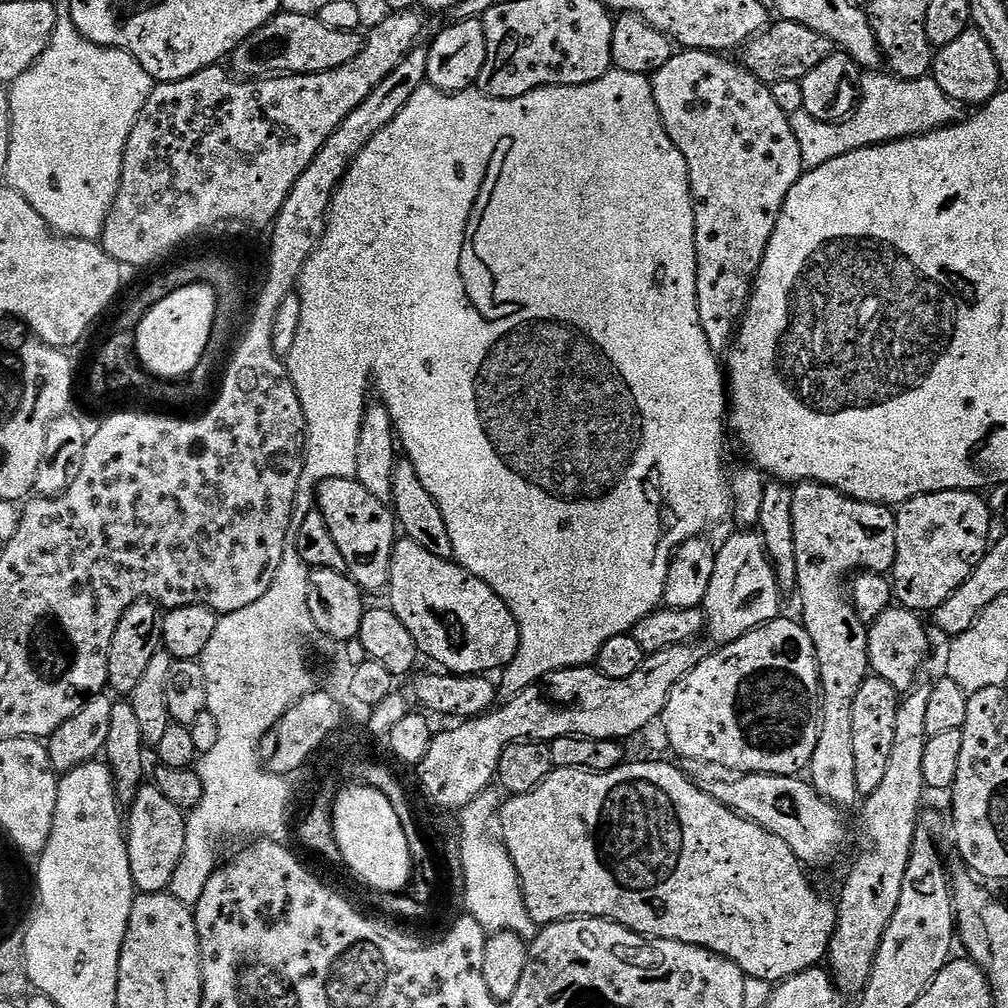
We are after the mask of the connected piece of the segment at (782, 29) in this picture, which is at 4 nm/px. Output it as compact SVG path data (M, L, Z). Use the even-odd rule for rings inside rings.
M777 19L743 45L742 64L754 74L754 78L770 86L774 82L804 80L806 74L810 74L810 70L814 70L818 62L824 62L832 51L834 51L834 45L830 42L830 38L822 34L814 34L814 30L809 30L798 22Z

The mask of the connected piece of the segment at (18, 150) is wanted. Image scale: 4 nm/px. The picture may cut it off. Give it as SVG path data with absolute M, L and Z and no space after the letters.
M57 7L56 18L56 32L42 58L10 85L12 137L6 184L42 214L53 232L99 241L110 206L116 200L130 130L142 106L146 106L146 98L150 98L154 81L125 49L103 48L85 38L73 26L67 7Z

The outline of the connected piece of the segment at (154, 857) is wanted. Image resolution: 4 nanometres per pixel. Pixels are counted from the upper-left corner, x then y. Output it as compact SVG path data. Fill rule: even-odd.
M145 783L138 790L138 794L134 798L134 802L126 812L126 839L128 841L128 857L130 858L130 874L134 878L137 889L140 892L162 892L165 891L170 882L170 878L174 878L174 870L178 870L178 862L182 862L182 849L186 847L186 812L185 809L174 806L174 802L170 802L170 798L166 798L166 794L162 794L162 790L156 788L155 783Z

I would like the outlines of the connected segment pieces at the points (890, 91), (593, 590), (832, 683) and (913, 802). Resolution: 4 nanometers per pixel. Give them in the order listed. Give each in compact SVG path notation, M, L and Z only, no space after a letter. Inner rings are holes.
M872 70L861 79L860 100L856 108L845 120L836 123L822 122L818 118L810 118L805 112L795 112L791 117L794 138L798 138L798 146L802 150L802 166L805 170L826 166L826 162L834 162L834 158L842 158L842 154L850 154L854 150L862 150L879 144L889 144L895 140L905 140L911 136L925 136L939 128L949 128L962 119L962 105L931 75L917 80L901 80L884 70Z
M610 70L610 71L609 71L609 72L607 72L607 74L606 74L606 75L605 75L605 76L603 76L603 77L602 77L602 78L598 78L598 79L597 79L597 80L595 80L595 81L594 81L594 82L586 82L586 83L585 83L585 84L583 84L583 85L582 85L582 86L558 86L558 87L557 87L557 88L539 88L539 89L538 89L538 90L534 90L534 91L533 91L533 92L531 92L531 93L530 93L530 94L522 94L522 98L510 98L510 99L509 99L509 100L499 100L499 99L498 99L498 98L490 98L490 97L489 97L489 96L484 96L484 95L482 95L482 93L481 93L481 92L479 92L479 90L469 90L469 91L464 91L464 92L443 92L443 91L442 91L442 90L440 90L440 89L436 89L436 88L435 88L435 86L433 86L433 85L432 85L432 84L429 84L429 83L427 83L427 82L425 82L425 83L424 83L424 85L422 85L422 86L421 86L421 88L419 88L419 89L418 89L418 90L414 90L414 98L410 98L410 102L406 102L406 106L402 106L402 110L401 110L401 111L400 111L400 112L399 112L399 113L398 113L398 115L397 115L397 116L395 116L395 117L394 117L394 119L392 119L392 121L390 121L390 122L389 122L389 124L388 124L388 125L386 125L386 126L385 126L385 128L383 128L383 129L382 129L382 130L378 130L378 134L374 134L374 138L370 138L370 142L369 142L369 143L368 143L368 145L366 145L366 146L365 146L365 147L364 147L364 148L363 148L363 149L362 149L362 150L361 150L361 152L360 152L360 153L358 153L358 155L357 155L357 156L356 156L356 157L355 157L355 158L353 158L353 159L352 159L352 165L351 165L351 166L349 166L349 167L348 167L348 172L347 172L347 174L345 174L345 175L344 175L344 176L343 176L343 178L341 178L341 180L340 180L340 184L339 184L339 186L338 186L338 187L336 187L336 190L335 190L335 192L333 192L333 193L332 193L332 204L331 204L331 205L330 205L330 206L329 206L329 207L328 207L328 221L327 221L327 222L326 222L326 226L325 226L325 227L324 227L324 236L323 236L323 237L322 237L322 238L321 238L321 239L320 239L320 245L318 245L318 247L316 247L316 248L315 248L315 250L314 250L314 251L313 251L313 252L312 252L312 256L311 256L311 257L310 257L310 259L308 259L308 261L307 261L307 262L306 262L306 266L305 266L305 267L304 267L304 269L303 269L303 270L302 270L302 274L301 274L301 275L300 275L300 278L299 278L299 281L298 281L298 295L299 295L299 298L300 298L300 302L301 302L301 304L302 304L302 318L301 318L301 319L299 319L299 321L298 321L298 334L297 334L297 335L296 335L296 336L295 336L295 337L294 337L294 350L290 350L290 354L289 354L289 355L288 355L288 356L287 356L287 357L286 357L286 363L287 363L287 366L288 366L288 373L289 373L289 374L290 374L290 378L291 378L291 379L292 379L292 381L293 381L293 382L294 382L294 386L295 386L295 387L296 387L296 393L297 393L297 394L298 394L298 398L299 398L299 399L300 399L300 401L301 401L301 402L302 402L302 410L303 410L303 411L304 411L304 417L305 417L305 418L306 418L306 426L307 426L307 427L308 427L308 435L307 435L307 436L305 436L305 437L304 437L304 476L303 476L303 477L302 477L302 479L301 479L301 480L300 480L300 487L301 487L301 489L304 489L304 490L308 490L308 488L309 488L309 490L315 490L315 489L317 489L317 488L319 488L319 486L320 486L320 483L321 483L321 482L323 482L323 480L329 480L329 479L330 479L330 478L353 478L353 477L355 477L355 475L356 475L356 447L357 447L357 446L358 446L358 434L359 434L359 433L360 433L360 423L361 423L361 422L362 422L362 418L363 418L363 417L364 417L364 410L365 410L365 407L366 407L366 405L367 405L367 404L368 404L368 403L369 403L369 400L370 400L370 397L368 397L368 387L370 387L370 386L371 386L371 384L372 384L372 380L373 380L373 382L374 382L374 383L376 383L376 388L377 388L377 390L378 390L378 391L380 391L380 392L381 392L381 394L382 394L382 395L384 395L384 396L381 396L381 397L382 397L382 403L383 403L383 404L385 404L385 405L386 405L386 406L387 406L387 408L388 408L388 409L389 409L389 410L390 410L390 418L391 418L391 419L392 419L392 426L393 426L393 429L394 429L394 432L395 432L395 435L396 435L396 436L397 436L397 437L398 437L398 444L399 444L399 447L400 447L400 448L401 448L401 449L402 449L402 452L403 452L403 455L404 455L404 456L405 456L405 457L406 457L406 458L407 458L407 460L409 460L409 462L410 462L410 463L411 463L411 464L412 464L412 465L414 465L414 467L416 467L416 469L417 469L417 470L418 470L418 478L422 478L422 486L426 486L426 490L430 490L430 498L434 498L434 502L438 502L438 510L442 510L442 518L446 518L446 530L450 530L450 542L451 542L451 543L452 543L452 554L453 554L453 557L454 557L454 559L455 559L455 561L456 561L456 563L457 563L457 564L460 564L460 565L462 565L462 566L463 566L463 567L464 567L464 568L465 568L465 569L466 569L466 571L467 571L467 572L469 572L469 573L470 573L470 574L474 574L474 575L475 575L475 576L477 576L477 577L478 577L478 578L482 578L482 579L483 579L483 580L484 580L484 581L485 581L485 582L486 582L486 586L490 586L490 590L494 590L494 594L498 594L498 598L502 598L502 602L506 602L506 606L507 606L507 607L508 607L508 609L509 609L509 610L510 610L510 614L514 614L514 622L518 622L518 634L519 634L519 635L520 635L520 645L519 645L519 646L518 646L518 654L514 654L514 658L513 658L513 659L512 659L512 660L511 660L511 661L510 661L510 662L509 662L509 664L508 664L508 665L506 665L506 666L505 666L505 668L503 668L503 669L502 669L502 671L501 671L501 672L500 672L500 673L499 673L499 676L500 676L500 680L499 680L499 679L498 679L498 696L499 696L499 699L500 699L500 700L501 700L501 701L504 701L504 702L507 702L507 701L510 701L510 700L513 700L513 698L514 698L514 697L516 697L516 696L517 696L517 695L518 695L518 694L522 694L522 690L526 690L526 689L527 689L527 688L529 688L529 687L530 687L530 685L531 685L531 684L539 684L539 683L540 683L540 681L541 681L541 680L543 680L543 679L544 679L544 677L546 677L546 676L548 676L548 675L550 675L550 674L551 674L551 673L552 673L552 672L557 672L557 671L558 671L558 670L562 670L562 669L563 669L563 668L583 668L583 667L585 667L585 666L588 666L588 665L591 665L591 664L592 664L592 663L593 663L593 661L595 661L595 658L596 658L596 655L597 655L597 654L598 654L598 650L602 650L602 646L606 646L606 642L610 642L610 638L618 638L618 637L619 637L619 636L626 636L626 635L629 635L629 633L631 633L631 630L632 630L632 628L633 628L633 626L635 626L635 625L636 625L636 624L637 624L637 622L639 622L639 621L640 621L640 620L641 620L641 619L642 619L642 618L646 618L646 614L650 614L650 613L651 613L651 612L654 612L654 611L656 611L656 609L657 609L657 608L659 608L659 607L661 607L661 604L662 604L662 601L663 601L663 599L664 599L664 587L665 587L665 586L666 586L666 578L667 578L667 577L668 577L668 563L669 563L669 562L670 562L670 561L672 561L672 556L673 556L673 555L674 555L674 554L675 554L675 552L676 552L676 549L677 549L677 548L679 548L679 547L680 547L680 545L681 545L681 544L685 544L685 542L687 542L687 541L688 541L688 540L690 540L690 539L693 539L693 538L696 538L696 537L699 537L699 536L700 536L700 535L701 535L701 534L704 534L704 533L707 533L707 532L704 532L704 531L706 531L706 530L707 530L707 528L708 528L708 527L710 527L710 526L711 526L711 524L716 524L716 523L718 523L718 522L719 522L719 520L720 520L720 519L722 519L722 518L723 518L723 516L725 516L725 517L727 517L727 516L728 516L728 515L729 515L729 512L730 512L730 488L729 488L729 485L728 485L728 484L727 484L727 483L726 483L726 476L725 476L725 480L724 480L724 428L725 428L725 432L726 432L726 376L725 376L725 373L724 373L724 372L723 372L723 371L722 371L722 364L721 364L721 361L720 361L720 364L719 364L719 362L718 362L718 361L716 361L716 360L719 360L719 359L718 359L718 356L717 356L717 353L715 353L715 352L713 352L713 351L712 351L712 347L711 347L711 346L710 346L710 342L706 342L706 333L704 333L704 331L702 331L702 322L701 322L701 321L700 321L700 319L699 319L699 318L698 318L698 298L697 298L697 297L696 297L696 243L695 243L695 242L694 242L694 230L695 230L695 229L696 229L696 227L695 227L695 226L694 226L694 206L693 206L693 205L692 205L692 195L691 195L691 194L690 194L690 178L689 178L689 177L688 177L688 167L687 167L687 166L686 166L686 158L682 158L682 150L678 150L678 146L674 146L674 142L670 142L670 138L669 138L669 137L668 137L668 136L667 136L667 135L666 135L666 134L665 134L665 133L664 133L664 127L663 127L663 126L662 126L662 118L661 118L661 117L660 117L660 115L659 115L659 114L658 114L658 106L657 106L657 105L656 105L656 99L655 99L655 98L654 98L654 90L653 90L653 89L652 89L652 81L651 81L651 79L649 79L649 77L648 77L648 76L647 76L647 75L645 75L645 74L630 74L630 73L629 73L629 72L627 72L627 71L626 71L626 70Z
M797 483L792 497L794 554L798 558L796 592L804 607L802 623L810 634L810 642L814 642L820 671L820 733L806 772L823 800L845 806L858 800L851 720L858 686L870 675L868 625L858 618L846 581L861 570L891 573L896 557L896 518L891 507L843 496L825 484Z
M924 682L917 683L901 699L886 775L882 777L878 790L863 801L864 845L840 888L840 900L835 901L836 929L828 947L826 964L837 988L848 998L864 991L882 934L886 934L886 926L890 926L894 910L898 910L902 878L906 878L906 866L910 862L912 843L916 837L916 821L922 815L920 803L926 795L922 778L922 750L926 750L929 737L926 734L926 709L929 707L930 687Z

